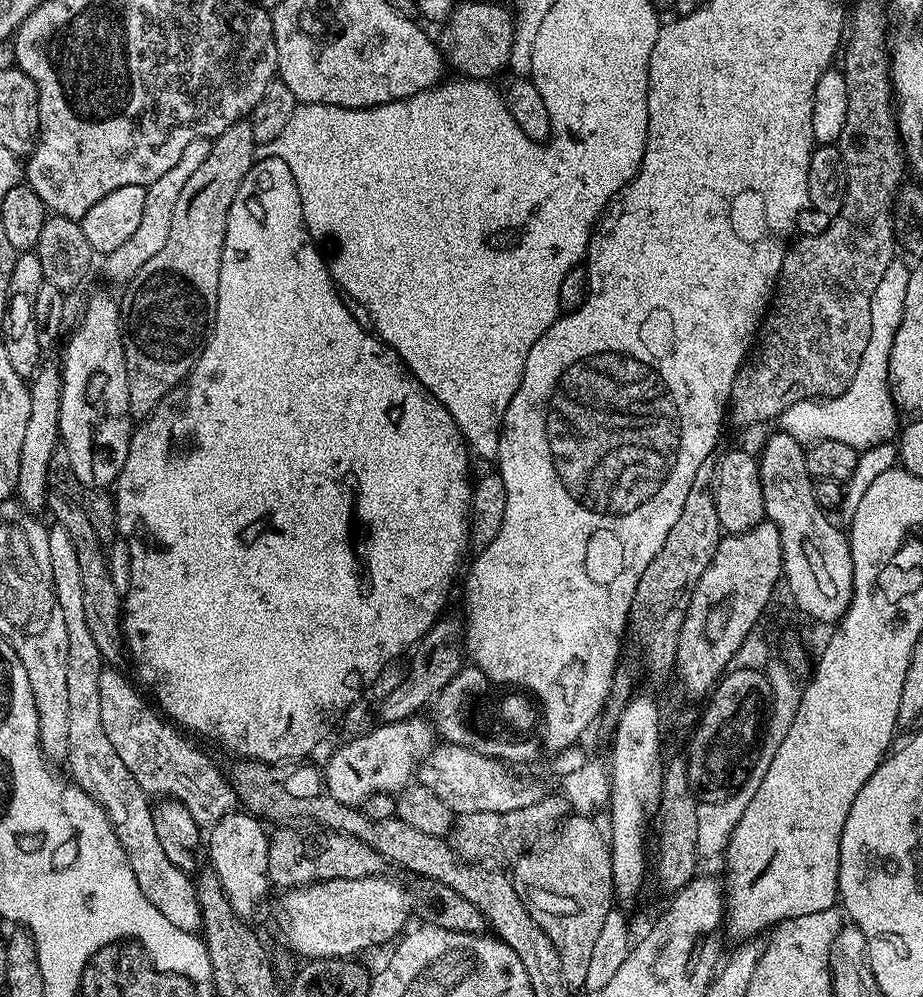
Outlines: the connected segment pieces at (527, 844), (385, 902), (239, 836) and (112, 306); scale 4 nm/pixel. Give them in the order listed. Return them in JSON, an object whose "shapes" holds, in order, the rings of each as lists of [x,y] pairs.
{"shapes":[[[[546,794],[538,803],[519,810],[459,815],[453,821],[450,843],[460,858],[469,863],[489,862],[510,866],[539,841],[538,836],[543,837],[554,832],[568,818],[571,810],[569,802],[562,794]]],[[[387,875],[367,876],[361,880],[323,880],[317,884],[305,884],[289,888],[280,900],[280,912],[276,920],[280,923],[280,932],[284,940],[308,960],[325,960],[326,958],[352,958],[356,952],[367,948],[376,948],[387,940],[395,941],[405,931],[404,923],[408,920],[410,896],[396,880],[387,880]]],[[[233,810],[226,813],[217,824],[211,825],[206,836],[206,860],[210,868],[221,880],[234,913],[250,918],[264,904],[268,896],[268,841],[269,833],[264,833],[265,825],[247,810]]],[[[96,292],[88,300],[88,305],[84,308],[84,317],[80,320],[80,325],[72,332],[72,337],[64,344],[64,364],[62,363],[62,390],[60,391],[60,434],[62,437],[62,448],[68,451],[68,464],[71,475],[77,476],[80,483],[87,488],[104,490],[115,485],[118,474],[122,470],[122,462],[126,462],[128,453],[128,439],[132,436],[134,427],[134,417],[128,408],[128,379],[126,378],[126,354],[124,353],[124,334],[122,331],[122,321],[120,319],[120,309],[117,301],[111,300],[104,292]]]]}

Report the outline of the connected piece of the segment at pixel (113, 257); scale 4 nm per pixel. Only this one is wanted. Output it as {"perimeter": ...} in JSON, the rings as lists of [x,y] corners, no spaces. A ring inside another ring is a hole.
{"perimeter":[[[209,137],[194,138],[194,142],[189,142],[186,150],[182,150],[182,155],[178,157],[178,162],[174,162],[174,166],[170,166],[170,170],[166,170],[162,178],[147,185],[146,206],[142,206],[142,218],[138,222],[138,230],[134,230],[134,234],[130,234],[130,238],[126,238],[122,246],[110,250],[103,257],[106,279],[123,285],[131,280],[134,274],[138,274],[141,266],[150,262],[150,258],[154,258],[154,254],[158,254],[162,246],[166,246],[166,237],[170,234],[170,222],[174,218],[174,202],[178,202],[178,194],[182,194],[182,186],[186,186],[186,178],[190,178],[190,174],[194,174],[194,170],[202,166],[206,154],[210,154],[211,149],[212,140]]]}

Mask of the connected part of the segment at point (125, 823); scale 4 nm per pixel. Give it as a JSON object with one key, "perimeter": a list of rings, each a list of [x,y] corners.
{"perimeter":[[[53,523],[48,528],[50,540],[50,566],[54,570],[54,586],[58,606],[62,610],[62,618],[66,622],[66,687],[70,697],[70,750],[66,767],[72,771],[71,783],[80,787],[90,798],[94,798],[104,808],[109,822],[118,834],[118,842],[122,842],[122,850],[126,850],[126,858],[130,858],[130,870],[134,870],[134,878],[138,878],[138,886],[142,886],[142,894],[162,915],[178,930],[199,933],[203,922],[198,906],[198,894],[195,892],[193,877],[187,872],[178,870],[158,842],[158,834],[154,830],[152,817],[153,805],[148,793],[134,782],[134,774],[126,770],[122,758],[110,746],[110,738],[106,738],[106,730],[102,730],[102,706],[98,699],[98,678],[100,671],[106,666],[105,657],[98,650],[96,636],[86,626],[86,614],[82,603],[82,577],[78,567],[78,558],[74,555],[74,546],[70,542],[70,534],[66,534],[66,526]]]}

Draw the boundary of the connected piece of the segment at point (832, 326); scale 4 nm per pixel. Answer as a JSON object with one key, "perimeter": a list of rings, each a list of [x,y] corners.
{"perimeter":[[[864,12],[858,13],[856,40],[849,44],[847,41],[842,48],[842,73],[848,91],[846,122],[838,141],[844,199],[825,232],[819,232],[817,236],[801,235],[800,241],[797,239],[784,254],[780,276],[754,340],[754,351],[741,364],[732,383],[730,416],[740,424],[760,424],[763,420],[772,422],[787,407],[800,400],[839,395],[850,386],[855,370],[862,362],[863,351],[872,333],[872,295],[878,282],[882,282],[882,274],[886,274],[886,266],[890,266],[894,258],[894,195],[901,183],[900,175],[906,172],[906,157],[894,119],[890,60],[887,55],[872,56],[883,44],[885,47],[883,14],[876,12],[867,16]]]}

